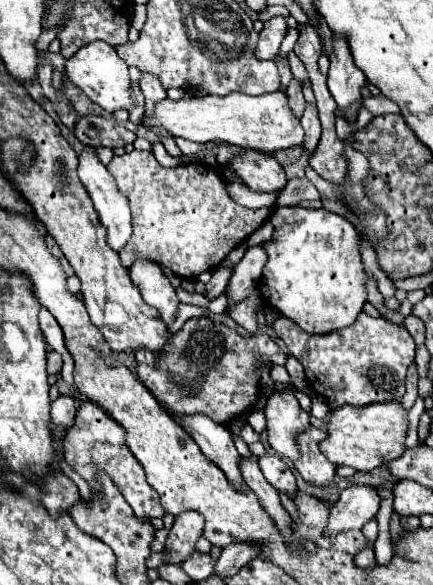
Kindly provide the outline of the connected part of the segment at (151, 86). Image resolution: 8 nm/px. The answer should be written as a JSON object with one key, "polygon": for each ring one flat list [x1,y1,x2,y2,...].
{"polygon":[[144,74,140,80,140,90,146,100,146,114,154,114,154,106,166,98,166,90,152,74]]}

